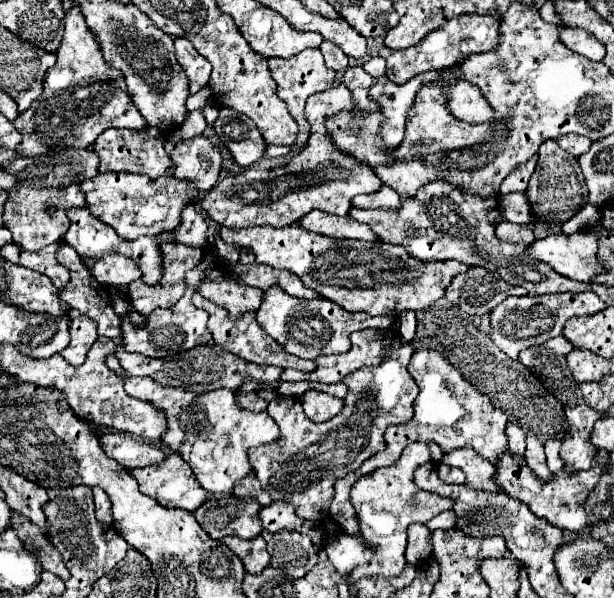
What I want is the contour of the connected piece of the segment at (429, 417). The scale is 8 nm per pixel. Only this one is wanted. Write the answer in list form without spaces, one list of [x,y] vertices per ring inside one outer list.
[[[421,347],[415,349],[411,363],[409,363],[409,373],[415,379],[415,383],[419,385],[419,395],[415,399],[415,415],[409,423],[405,425],[391,425],[385,431],[385,451],[369,457],[369,461],[365,461],[365,465],[361,465],[361,469],[347,473],[343,479],[337,481],[335,485],[335,499],[331,503],[331,517],[353,537],[361,537],[359,533],[359,525],[357,525],[357,517],[355,517],[355,509],[349,501],[349,489],[353,487],[353,483],[361,477],[361,475],[369,475],[379,467],[387,467],[393,465],[399,457],[401,451],[417,441],[431,441],[437,443],[441,447],[443,453],[449,453],[451,449],[459,449],[459,447],[471,447],[477,453],[481,453],[485,459],[489,459],[491,463],[497,463],[497,457],[507,449],[505,441],[505,425],[507,425],[507,415],[493,407],[491,399],[485,397],[481,391],[477,391],[469,381],[465,381],[465,377],[461,373],[457,373],[457,369],[445,359],[441,357],[441,353],[435,353],[429,347]]]

